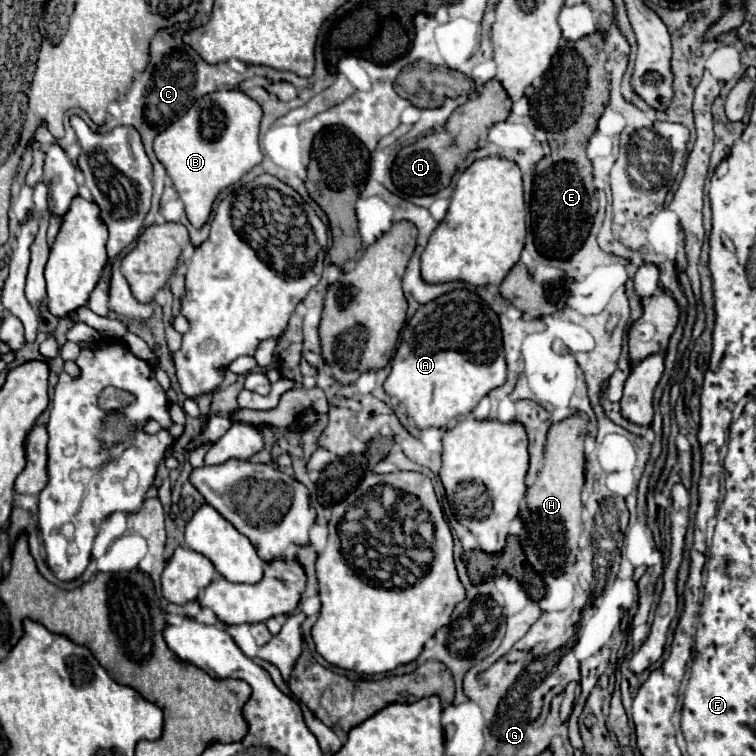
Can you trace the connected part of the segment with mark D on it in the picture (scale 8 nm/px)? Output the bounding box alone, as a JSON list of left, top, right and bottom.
[392,80,512,196]

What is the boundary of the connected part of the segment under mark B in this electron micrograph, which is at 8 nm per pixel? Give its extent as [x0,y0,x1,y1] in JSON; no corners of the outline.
[154,90,262,228]

